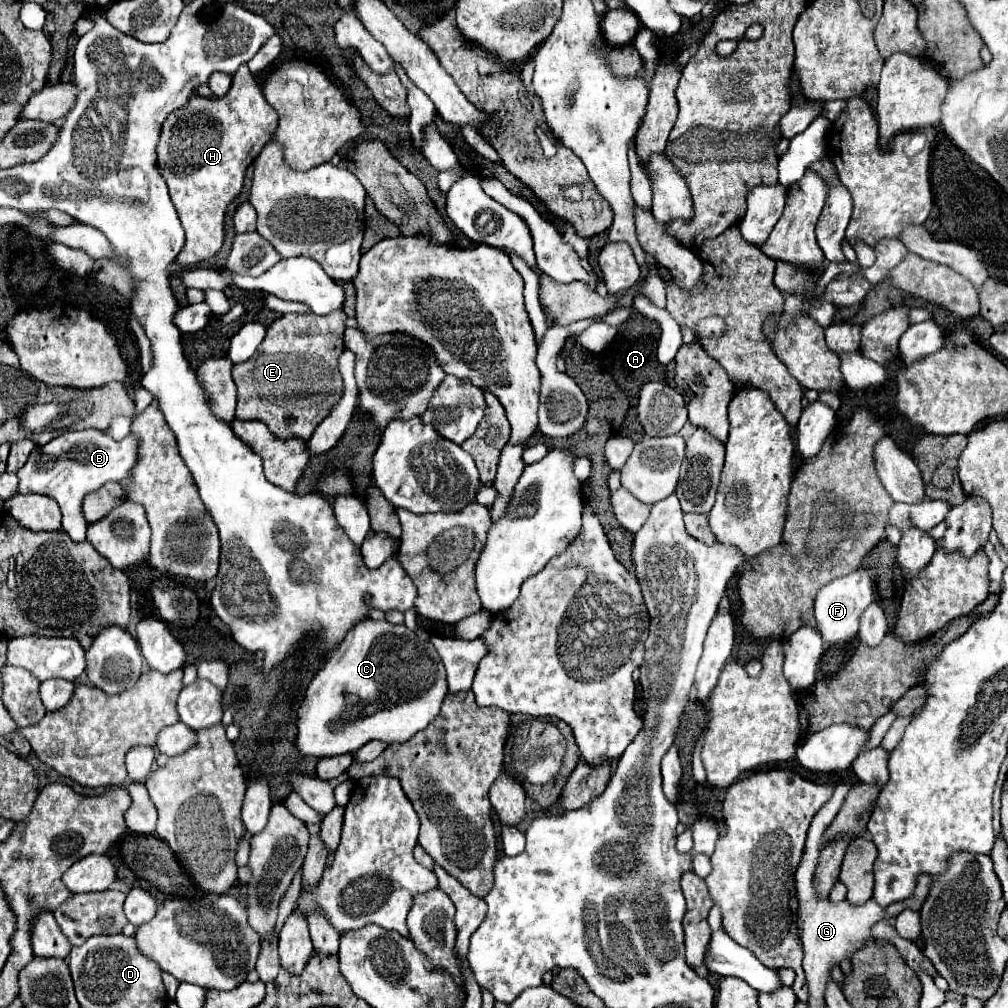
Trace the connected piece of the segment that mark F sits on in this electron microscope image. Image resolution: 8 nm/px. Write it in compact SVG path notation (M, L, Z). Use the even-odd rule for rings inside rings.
M860 567L854 573L840 577L836 581L828 583L826 587L822 587L818 597L816 597L814 615L816 615L818 629L822 631L820 635L822 635L824 643L838 645L838 643L846 643L846 641L854 639L858 633L858 619L870 603L872 603L872 579L864 567Z

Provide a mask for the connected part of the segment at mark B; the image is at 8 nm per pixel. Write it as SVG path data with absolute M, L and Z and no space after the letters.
M86 429L86 431L68 431L56 439L52 439L50 443L36 447L32 451L32 455L28 457L26 465L22 465L18 469L18 491L36 491L48 497L54 497L62 509L62 529L72 537L72 541L84 541L86 539L86 519L82 515L82 499L90 493L100 489L104 483L108 481L120 481L126 475L130 475L134 463L136 463L136 453L138 453L138 439L134 435L128 435L122 441L114 441L108 433L104 431L96 431L96 429Z

